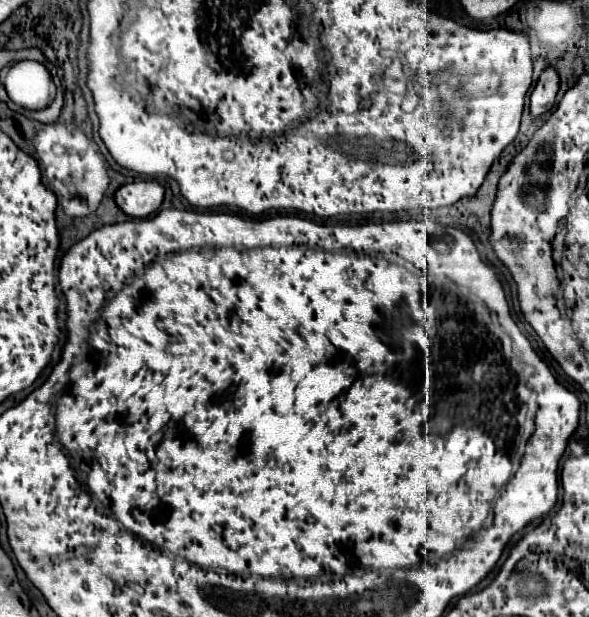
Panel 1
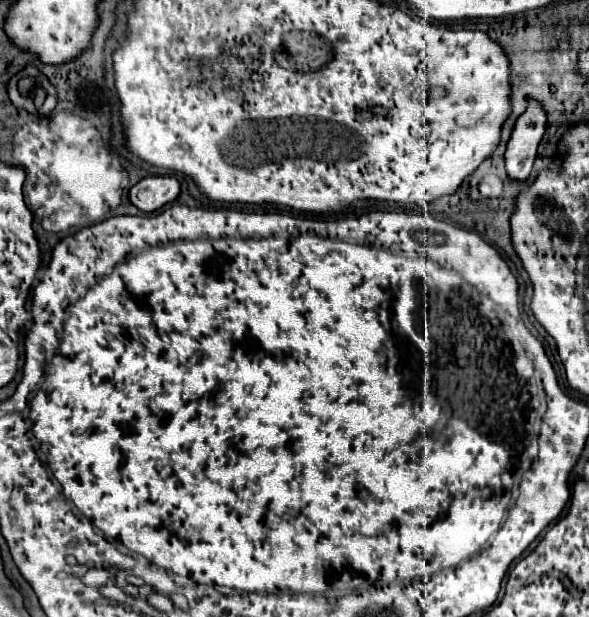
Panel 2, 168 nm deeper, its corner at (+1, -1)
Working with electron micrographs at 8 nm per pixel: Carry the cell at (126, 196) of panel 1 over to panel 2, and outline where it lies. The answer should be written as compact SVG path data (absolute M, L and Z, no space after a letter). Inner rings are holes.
M169 175L145 177L129 189L129 201L143 213L153 213L179 195L179 181Z

